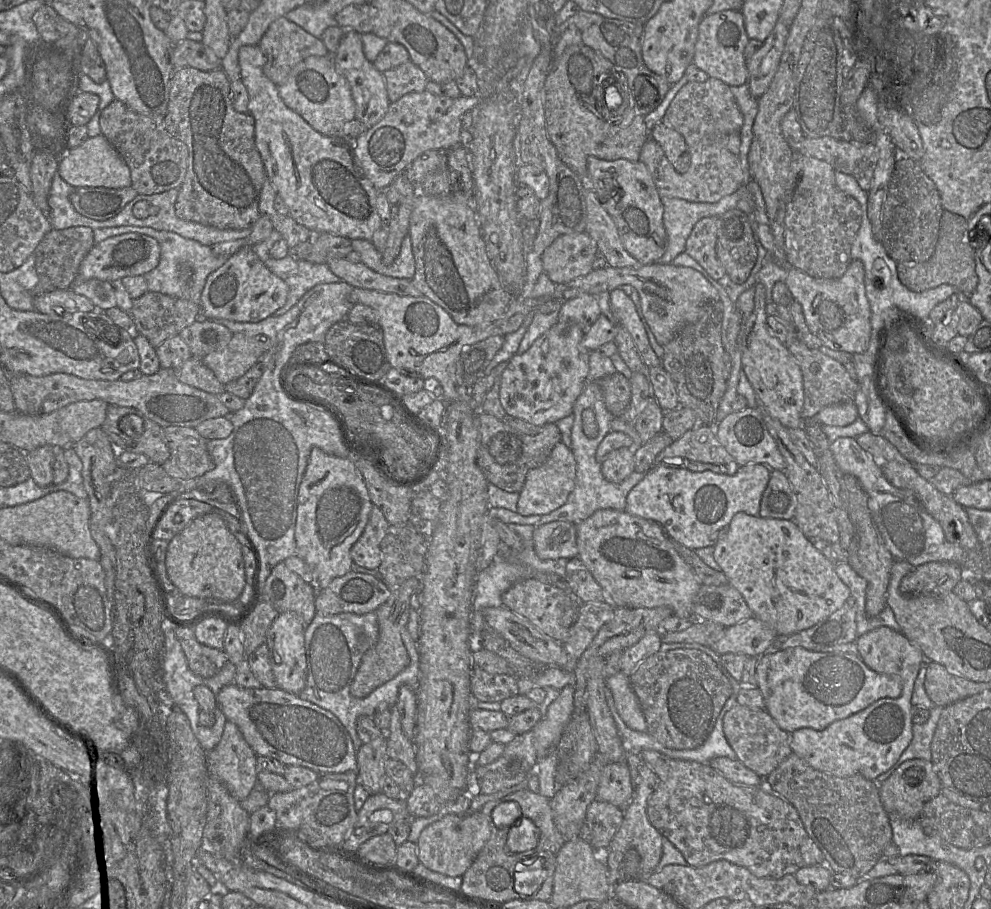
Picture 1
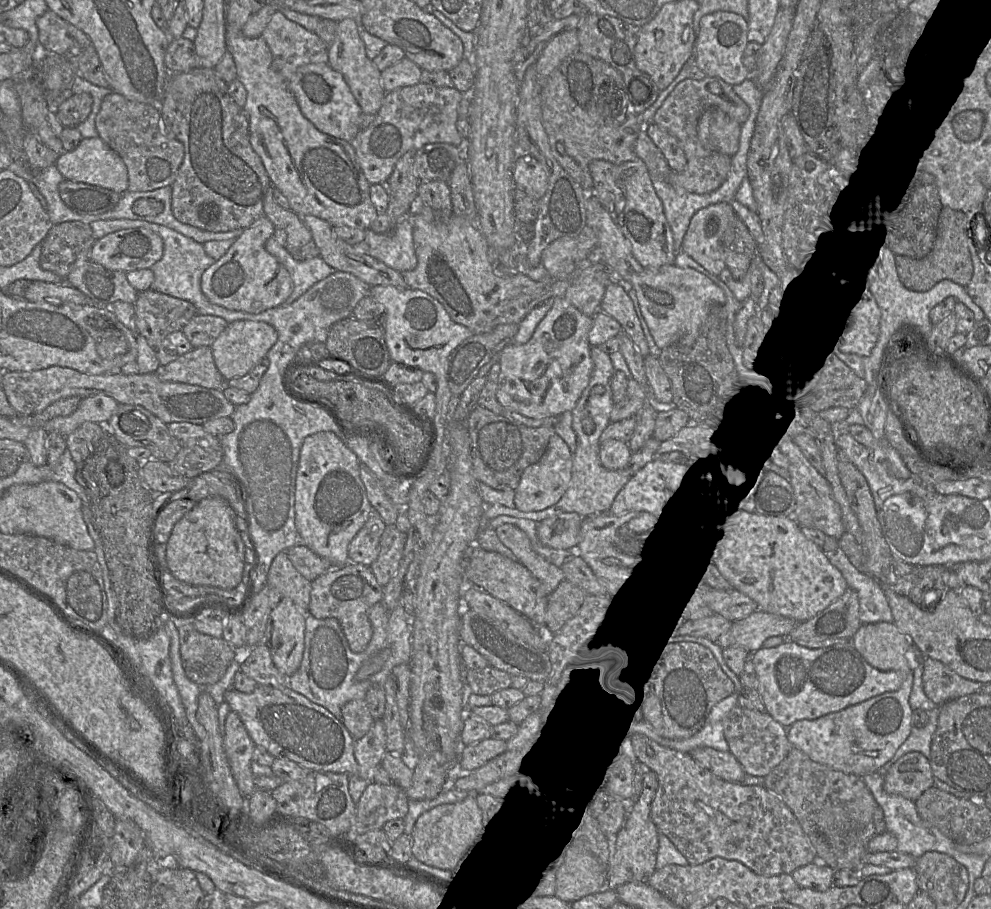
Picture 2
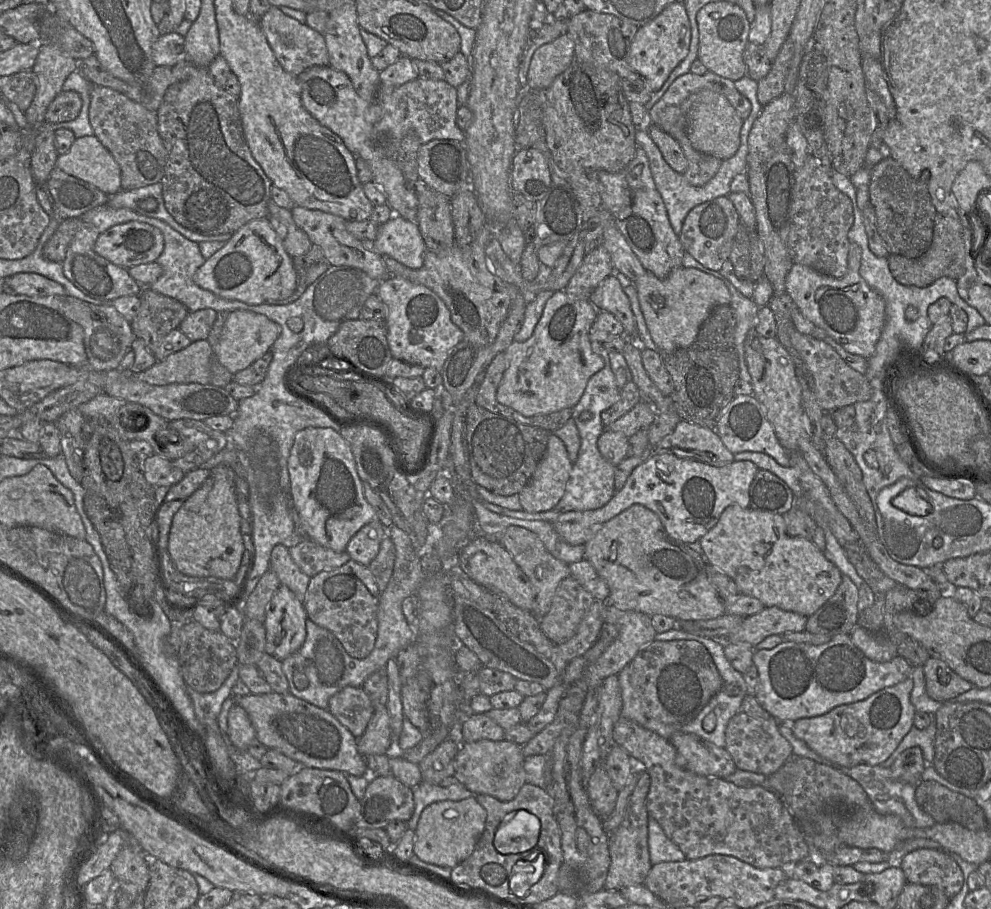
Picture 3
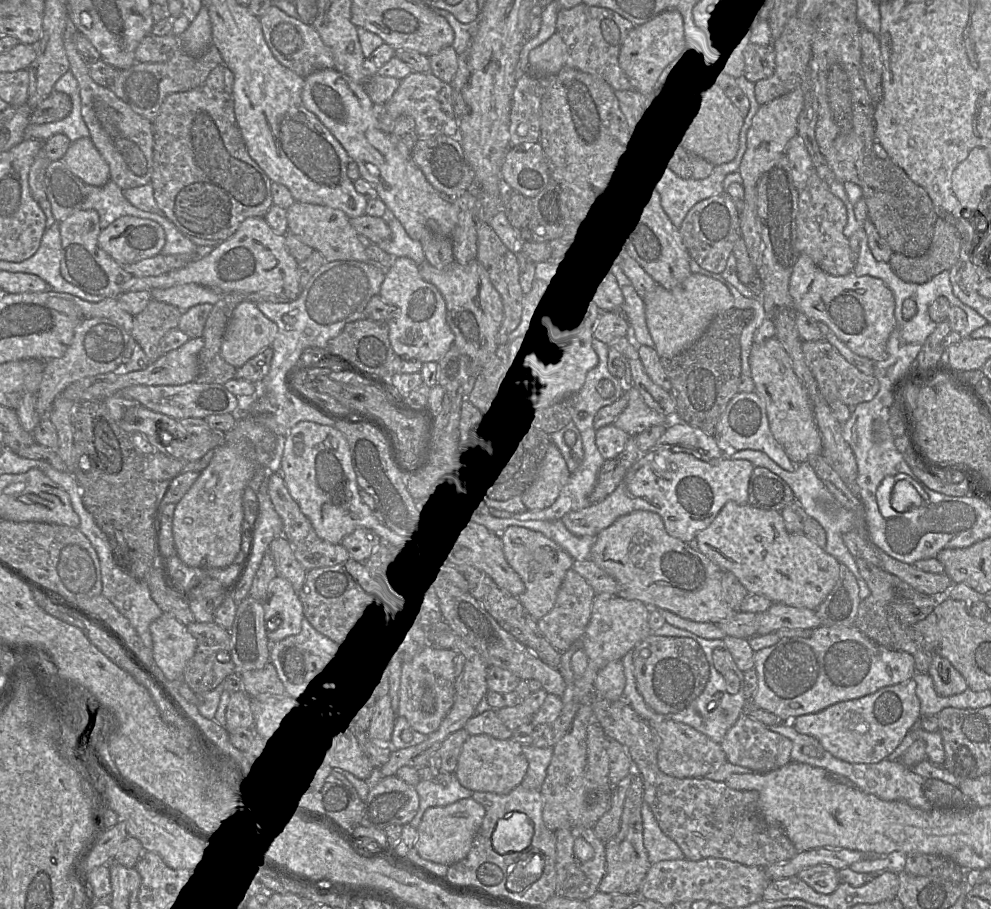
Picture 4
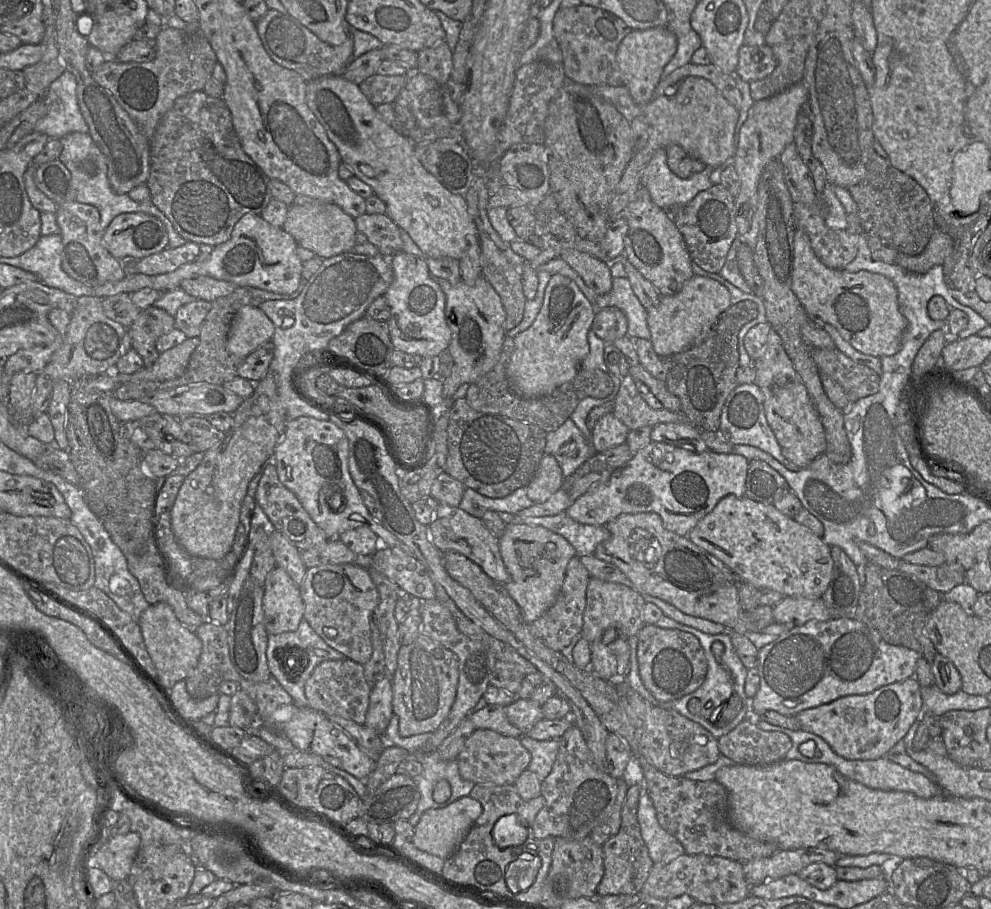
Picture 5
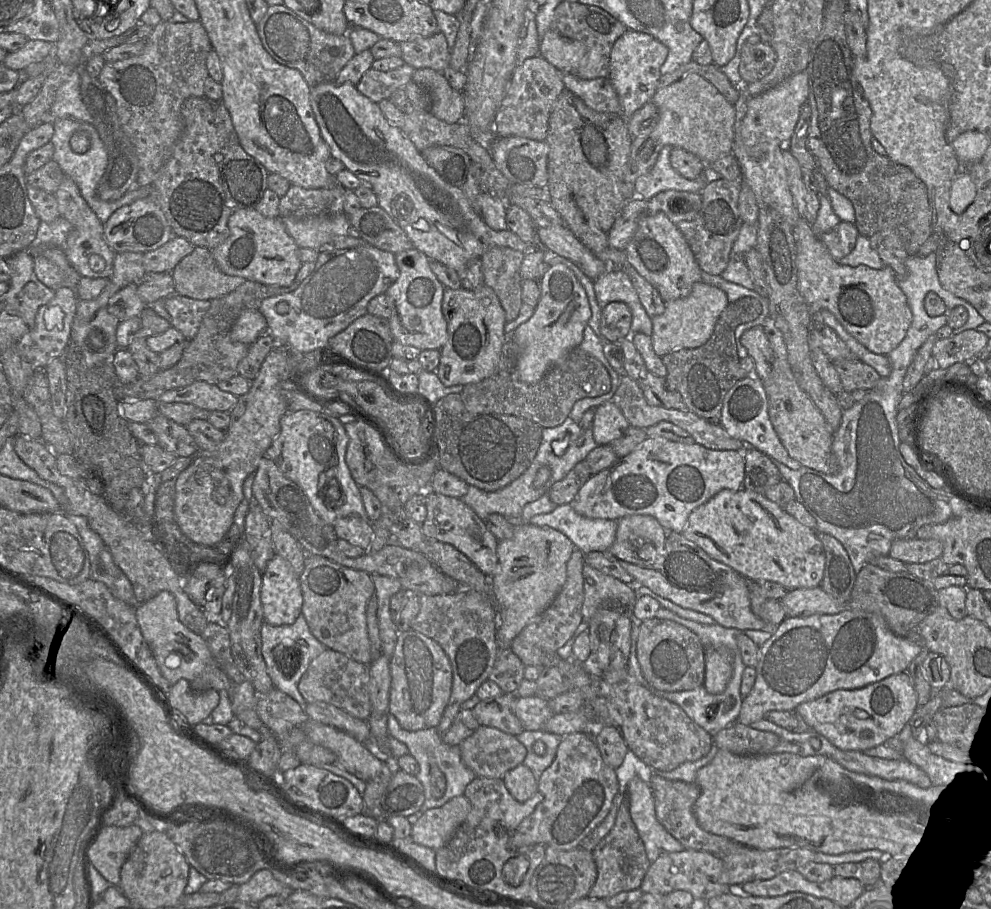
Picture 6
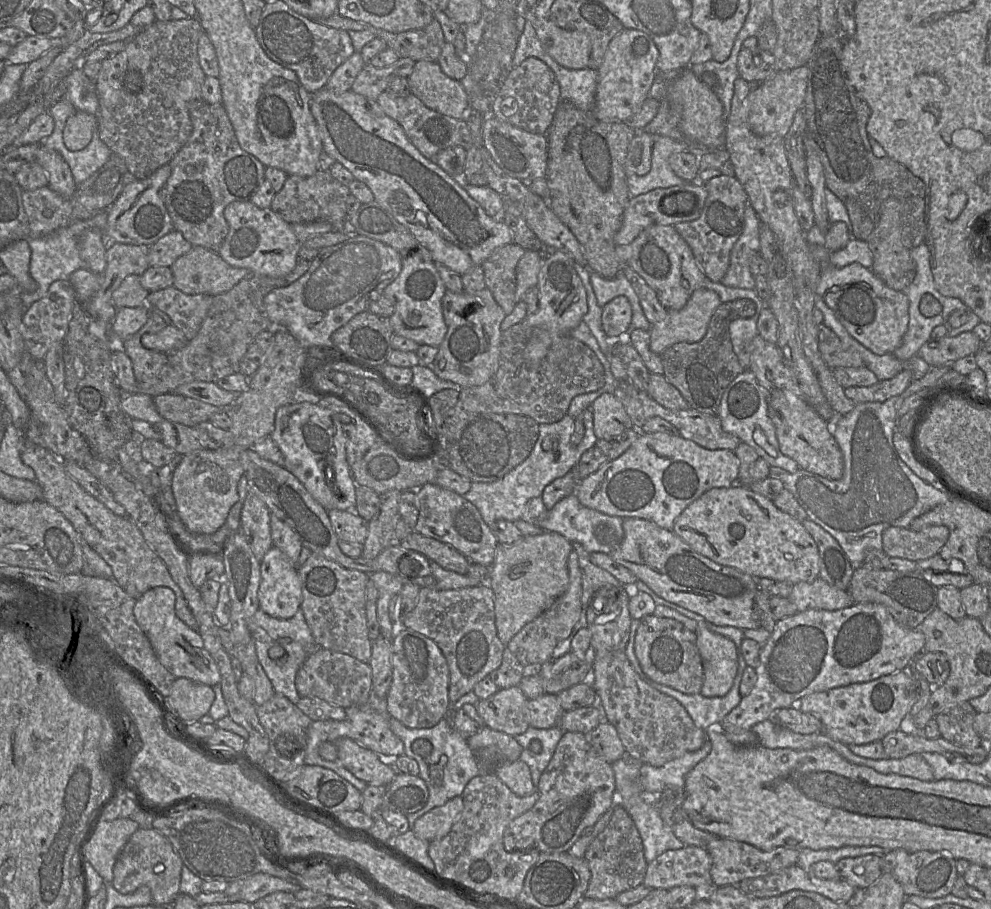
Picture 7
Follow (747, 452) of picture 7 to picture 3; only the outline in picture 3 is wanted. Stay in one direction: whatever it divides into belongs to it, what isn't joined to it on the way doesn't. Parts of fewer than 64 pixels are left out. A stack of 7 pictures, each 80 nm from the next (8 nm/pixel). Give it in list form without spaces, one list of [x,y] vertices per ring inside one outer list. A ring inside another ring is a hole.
[[[758,469],[749,488],[750,509],[786,514],[796,507],[796,499],[787,484],[773,473]]]

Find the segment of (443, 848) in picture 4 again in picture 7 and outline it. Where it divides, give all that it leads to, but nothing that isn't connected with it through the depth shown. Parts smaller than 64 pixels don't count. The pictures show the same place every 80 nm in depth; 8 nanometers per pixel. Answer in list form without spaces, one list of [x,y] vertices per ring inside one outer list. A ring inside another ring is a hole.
[[[457,796],[444,805],[435,807],[419,817],[412,830],[422,840],[428,842],[446,836],[458,820],[464,808],[463,799]]]

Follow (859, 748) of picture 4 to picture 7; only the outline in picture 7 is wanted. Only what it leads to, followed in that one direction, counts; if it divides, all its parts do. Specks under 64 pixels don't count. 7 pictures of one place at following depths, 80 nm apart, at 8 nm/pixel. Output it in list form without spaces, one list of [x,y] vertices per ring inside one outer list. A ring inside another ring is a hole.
[[[898,671],[872,681],[809,694],[801,698],[795,707],[816,716],[821,721],[824,734],[849,746],[878,742],[887,734],[899,730],[902,721],[909,716],[915,700],[916,687],[913,679],[905,672]]]

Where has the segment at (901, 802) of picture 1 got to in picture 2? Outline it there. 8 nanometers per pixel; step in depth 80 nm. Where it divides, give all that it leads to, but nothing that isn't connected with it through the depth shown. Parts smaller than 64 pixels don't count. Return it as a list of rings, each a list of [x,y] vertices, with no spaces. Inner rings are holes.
[[[909,752],[892,764],[884,777],[884,790],[915,802],[934,786],[930,761],[920,752]]]

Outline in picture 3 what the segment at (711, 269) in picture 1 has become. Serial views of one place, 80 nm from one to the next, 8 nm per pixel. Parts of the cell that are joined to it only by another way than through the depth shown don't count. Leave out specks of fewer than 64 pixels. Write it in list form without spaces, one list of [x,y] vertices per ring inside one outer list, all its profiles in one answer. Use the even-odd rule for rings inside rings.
[[[721,196],[694,207],[686,216],[679,237],[686,253],[705,268],[719,272],[729,259],[740,226],[739,214],[729,196]]]

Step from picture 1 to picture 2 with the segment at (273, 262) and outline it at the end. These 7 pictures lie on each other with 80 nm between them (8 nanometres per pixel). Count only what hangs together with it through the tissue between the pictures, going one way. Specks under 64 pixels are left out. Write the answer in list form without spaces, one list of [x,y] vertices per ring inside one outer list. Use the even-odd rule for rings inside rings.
[[[274,234],[265,243],[265,249],[289,272],[294,288],[286,301],[277,307],[286,307],[297,300],[317,282],[325,279],[335,270],[319,256],[306,261],[296,261],[275,239]]]

